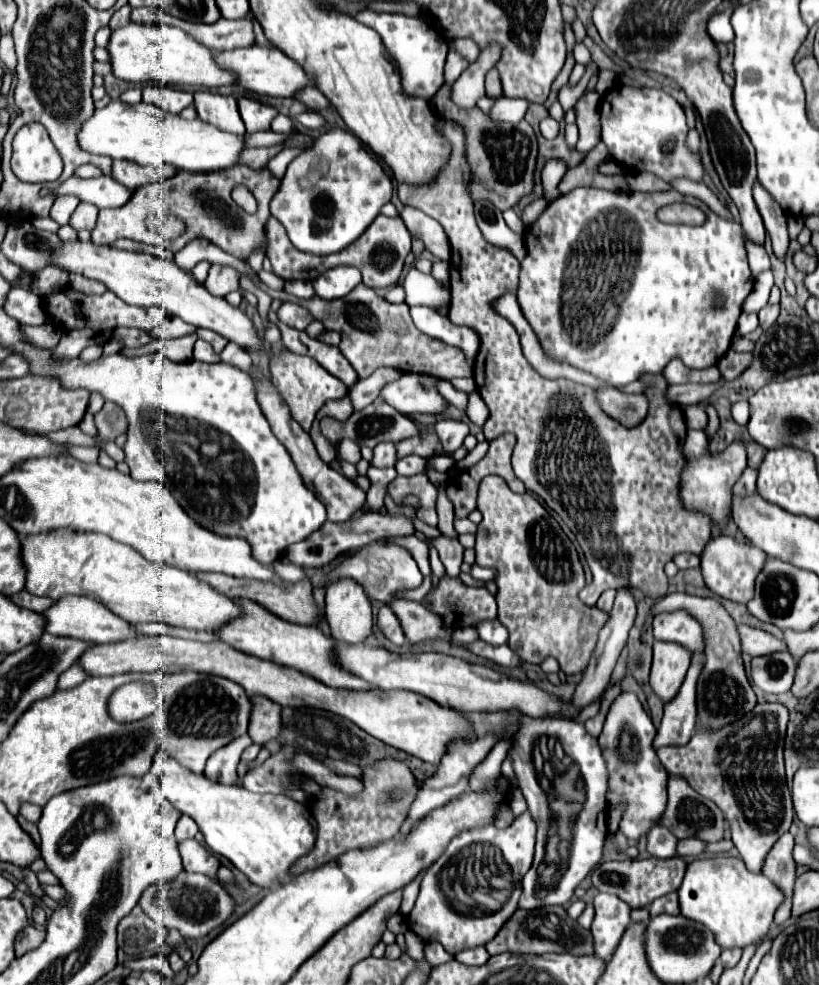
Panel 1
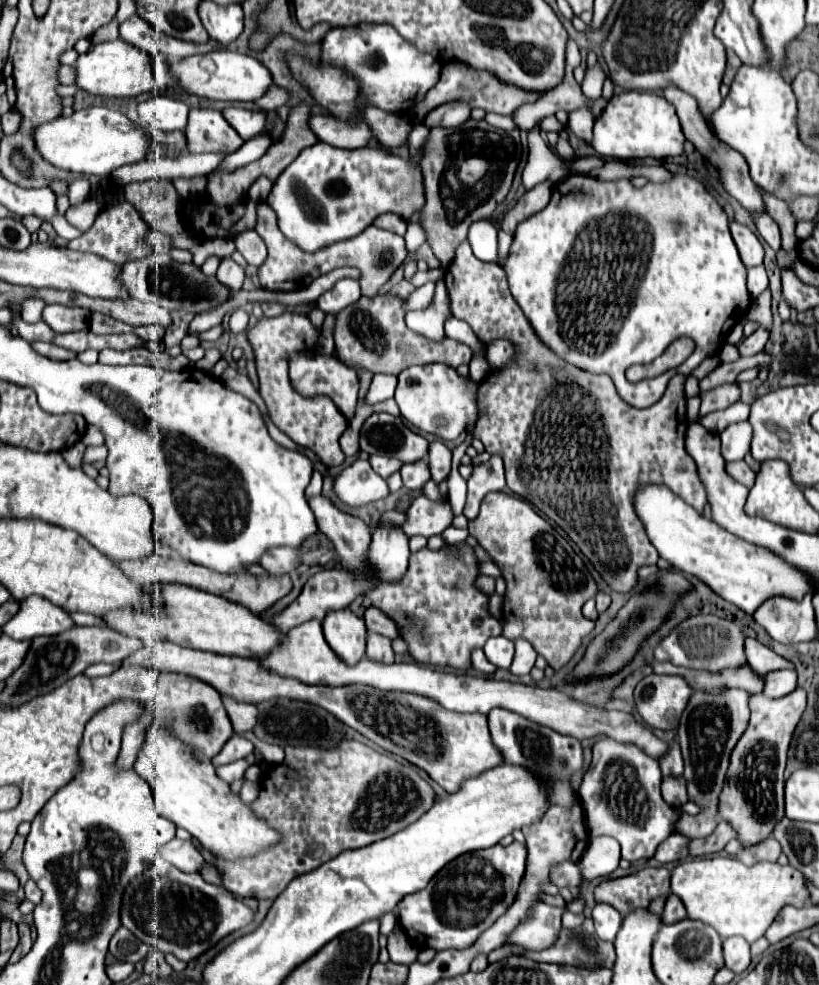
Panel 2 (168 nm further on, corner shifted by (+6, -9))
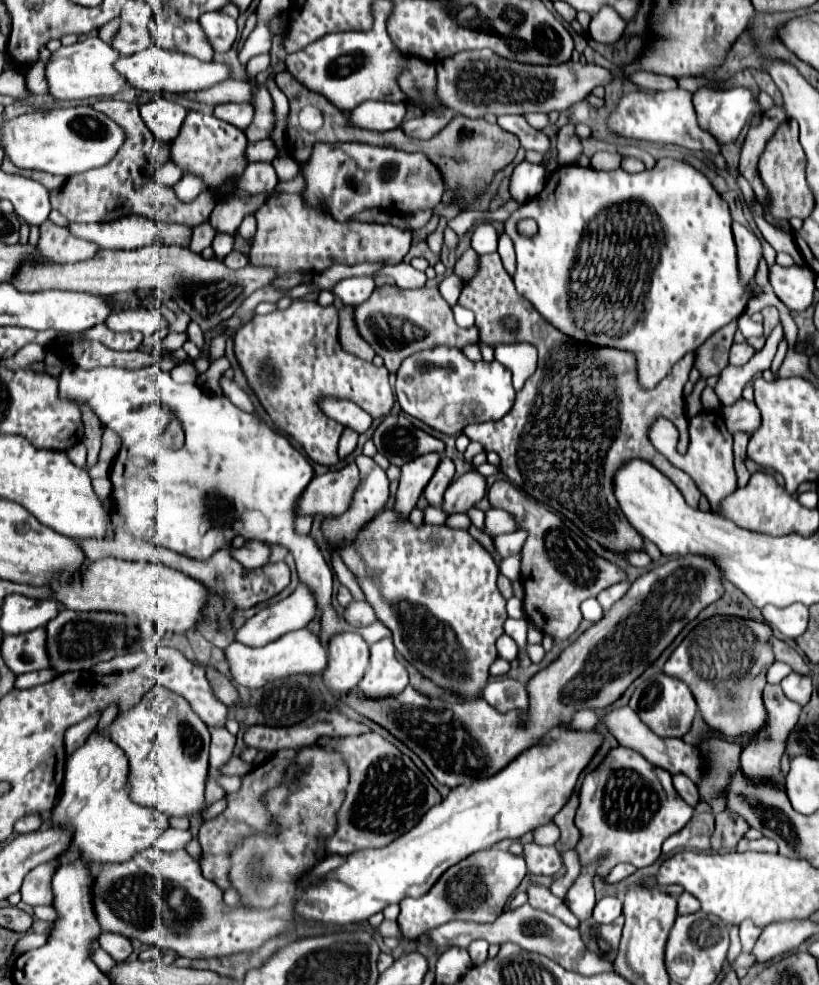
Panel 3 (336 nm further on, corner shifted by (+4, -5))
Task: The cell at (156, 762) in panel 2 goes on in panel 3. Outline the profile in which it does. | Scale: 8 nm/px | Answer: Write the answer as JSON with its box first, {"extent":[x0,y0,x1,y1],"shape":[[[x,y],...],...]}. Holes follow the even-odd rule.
{"extent":[107,687,209,817],"shape":[[[153,687],[141,703],[117,717],[107,735],[127,753],[131,769],[131,797],[151,809],[163,811],[169,817],[199,817],[207,813],[205,785],[209,759],[209,729],[191,711],[189,703],[167,691]]]}

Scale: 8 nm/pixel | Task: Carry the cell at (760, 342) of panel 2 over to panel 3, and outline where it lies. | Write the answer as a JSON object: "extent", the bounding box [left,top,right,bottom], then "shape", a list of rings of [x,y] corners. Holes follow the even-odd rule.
{"extent":[729,341,755,365],"shape":[[[747,341],[735,343],[731,347],[731,359],[729,359],[729,363],[733,363],[733,365],[745,365],[753,355],[755,355],[755,349]]]}

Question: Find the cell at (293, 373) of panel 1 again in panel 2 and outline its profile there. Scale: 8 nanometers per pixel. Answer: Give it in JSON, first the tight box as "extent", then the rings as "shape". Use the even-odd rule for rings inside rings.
{"extent":[247,313,347,467],"shape":[[[283,313],[279,317],[263,317],[255,327],[247,329],[247,341],[255,353],[255,367],[259,375],[259,393],[269,409],[271,421],[287,433],[297,445],[317,453],[325,467],[337,467],[345,461],[339,447],[339,437],[347,429],[347,419],[337,411],[335,403],[327,397],[305,399],[289,383],[289,355],[291,353],[315,353],[319,349],[321,329],[313,327],[307,315]]]}

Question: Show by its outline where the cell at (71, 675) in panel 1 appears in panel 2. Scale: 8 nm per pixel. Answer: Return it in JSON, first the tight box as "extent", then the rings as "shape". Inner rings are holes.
{"extent":[85,663,121,677],"shape":[[[93,663],[89,669],[85,669],[87,677],[103,677],[103,675],[111,675],[121,667],[121,663]]]}

